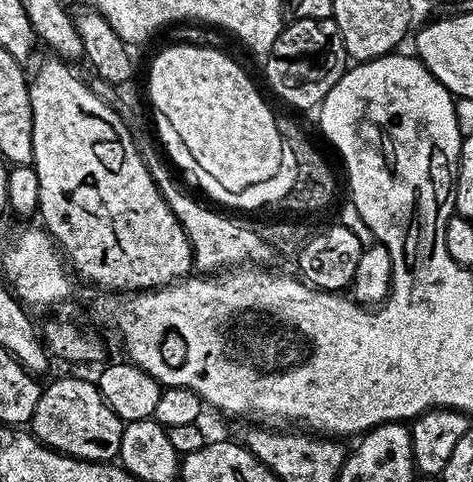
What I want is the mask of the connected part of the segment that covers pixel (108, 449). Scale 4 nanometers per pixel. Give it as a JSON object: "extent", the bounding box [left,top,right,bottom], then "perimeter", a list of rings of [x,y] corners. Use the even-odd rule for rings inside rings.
{"extent":[31,375,125,463],"perimeter":[[[65,375],[44,384],[39,405],[31,420],[31,434],[45,447],[70,455],[76,459],[86,459],[92,463],[107,463],[119,456],[119,441],[123,441],[125,424],[107,405],[103,393],[92,378],[80,379],[77,375]]]}

